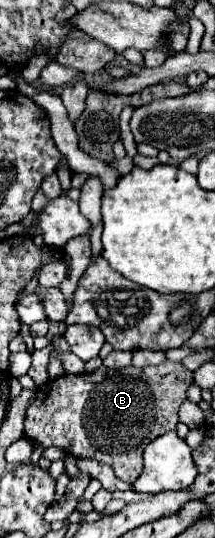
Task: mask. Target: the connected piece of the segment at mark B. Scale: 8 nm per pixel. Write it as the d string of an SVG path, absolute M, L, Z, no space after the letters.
M165 361L161 363L161 385L153 385L153 381L157 381L157 377L145 377L143 369L133 365L123 369L99 367L93 373L81 375L61 375L35 391L25 413L25 437L41 447L59 447L77 459L95 459L111 465L121 481L133 483L143 471L143 451L147 443L177 427L177 411L187 401L185 391L189 391L189 383L193 383L193 373L177 361Z

